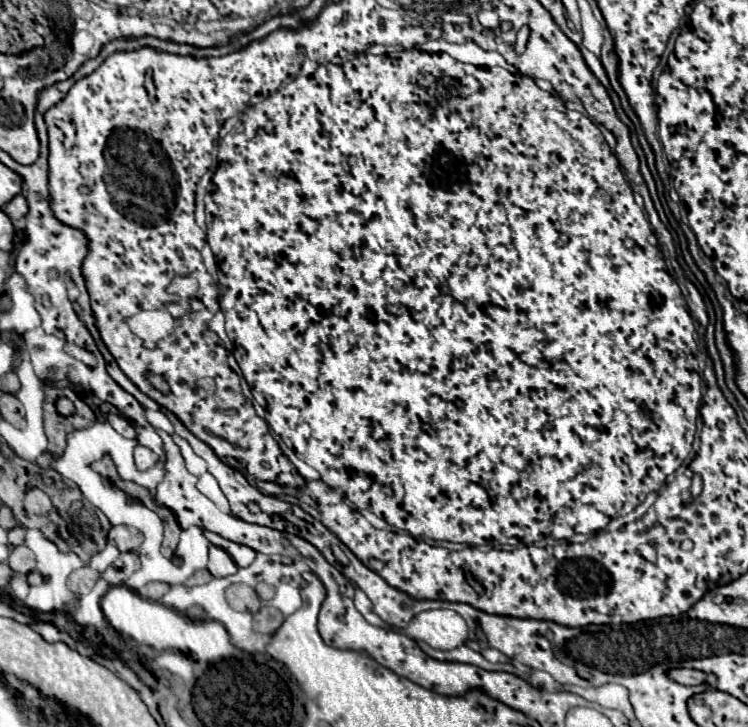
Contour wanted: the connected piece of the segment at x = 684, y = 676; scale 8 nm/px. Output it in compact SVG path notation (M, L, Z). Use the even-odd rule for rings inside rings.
M669 669L667 677L681 685L699 685L699 683L707 681L707 675L697 669Z

